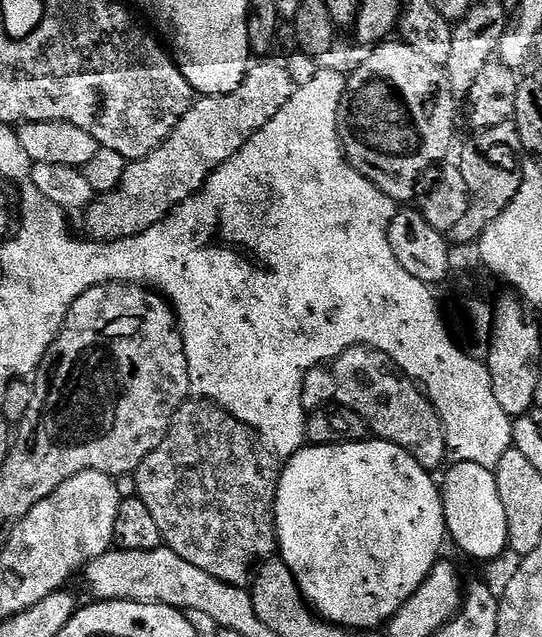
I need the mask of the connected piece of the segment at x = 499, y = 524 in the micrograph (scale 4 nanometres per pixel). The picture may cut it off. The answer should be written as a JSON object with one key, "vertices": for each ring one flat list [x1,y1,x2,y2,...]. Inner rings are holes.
{"vertices":[[474,461,465,463,453,462,452,468,442,478,442,494,444,496,444,515,448,521,449,536,468,555,476,559,496,559,503,551,509,550,508,545,508,510,502,501,502,493,498,489,496,472,486,465,478,465]]}

